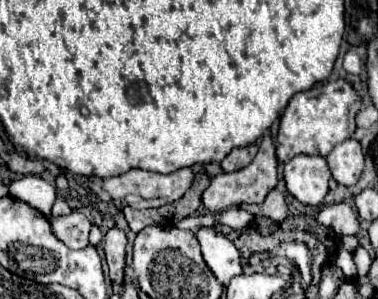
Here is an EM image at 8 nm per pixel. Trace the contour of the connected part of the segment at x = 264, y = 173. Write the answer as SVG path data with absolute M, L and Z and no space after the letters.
M263 136L261 144L259 144L259 152L253 158L253 162L237 172L223 172L219 176L215 176L209 184L209 188L203 192L203 204L205 208L217 212L217 210L225 210L231 206L239 206L243 202L247 204L261 204L263 198L269 194L269 190L273 190L277 186L277 154L275 154L275 142L273 136Z

